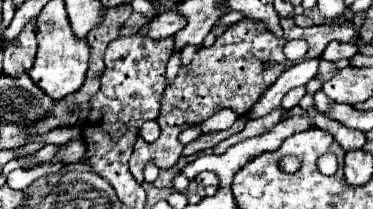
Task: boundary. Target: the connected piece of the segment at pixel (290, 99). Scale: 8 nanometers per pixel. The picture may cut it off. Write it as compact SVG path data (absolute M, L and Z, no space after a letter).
M294 87L292 91L288 91L288 93L284 95L284 99L282 99L282 107L284 107L284 109L290 109L290 107L298 105L298 101L302 99L304 93L306 93L304 87Z

